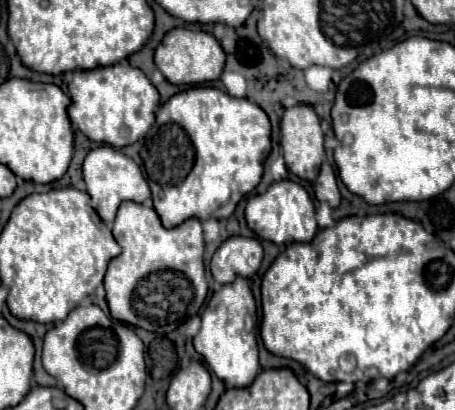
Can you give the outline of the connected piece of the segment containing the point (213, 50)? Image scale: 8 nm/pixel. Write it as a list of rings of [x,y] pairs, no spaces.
[[[175,28],[165,34],[161,44],[155,50],[155,64],[161,70],[161,74],[171,84],[201,84],[201,82],[213,82],[221,76],[223,64],[225,64],[225,52],[215,40],[215,36],[199,30],[191,32],[185,28]]]

